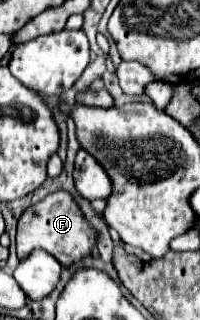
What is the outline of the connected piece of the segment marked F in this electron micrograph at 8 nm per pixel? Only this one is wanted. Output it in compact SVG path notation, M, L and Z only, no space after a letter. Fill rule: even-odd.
M55 191L49 193L39 203L27 207L17 223L17 257L23 261L29 257L29 251L33 249L45 249L51 253L63 267L71 267L73 263L83 261L85 257L93 255L93 249L97 247L99 233L97 229L85 219L81 207L75 203L69 191Z

